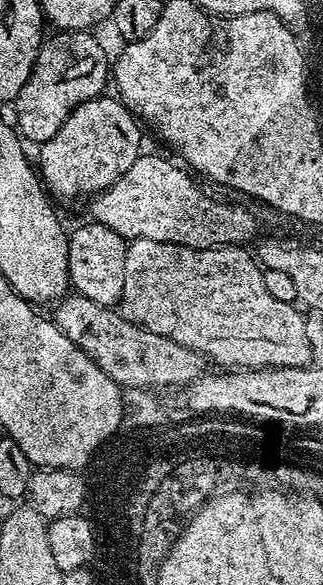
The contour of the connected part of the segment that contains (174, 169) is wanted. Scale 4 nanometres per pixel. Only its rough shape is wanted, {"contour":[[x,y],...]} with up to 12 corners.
{"contour":[[140,155],[102,223],[186,248],[247,242],[254,214]]}

